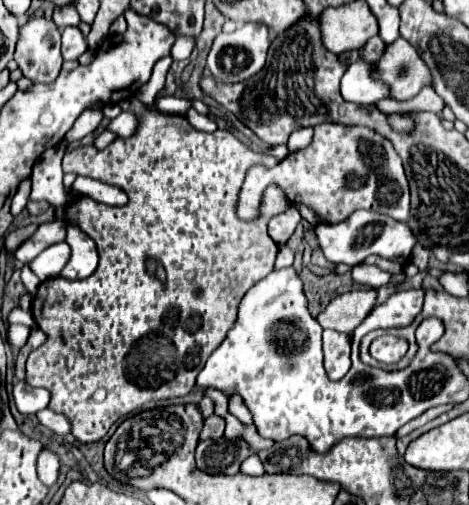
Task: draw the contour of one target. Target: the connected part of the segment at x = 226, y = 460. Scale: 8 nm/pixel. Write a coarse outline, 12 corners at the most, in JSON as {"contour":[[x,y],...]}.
{"contour":[[206,440],[196,464],[208,474],[238,474],[252,454],[244,440]]}

